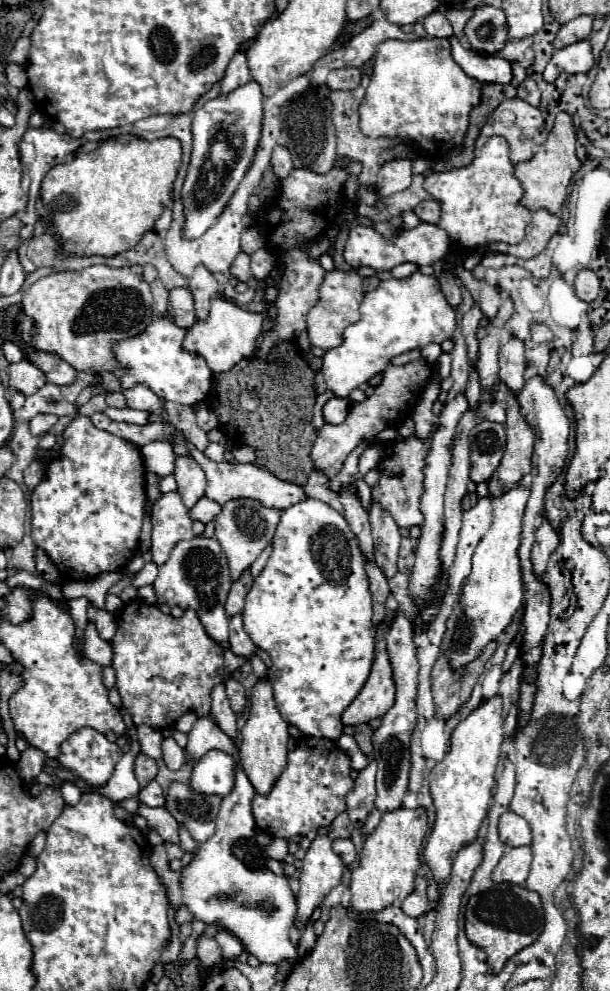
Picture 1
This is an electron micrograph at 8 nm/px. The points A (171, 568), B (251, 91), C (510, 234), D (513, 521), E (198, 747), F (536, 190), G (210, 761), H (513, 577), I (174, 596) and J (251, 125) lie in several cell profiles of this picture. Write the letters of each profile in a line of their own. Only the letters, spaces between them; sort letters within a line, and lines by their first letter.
A I
B J
C
D H
E
F
G

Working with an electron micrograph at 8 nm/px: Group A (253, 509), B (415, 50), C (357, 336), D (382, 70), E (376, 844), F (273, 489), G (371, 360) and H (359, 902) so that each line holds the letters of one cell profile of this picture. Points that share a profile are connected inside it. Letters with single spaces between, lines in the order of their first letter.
A
B D
C G
E H
F

